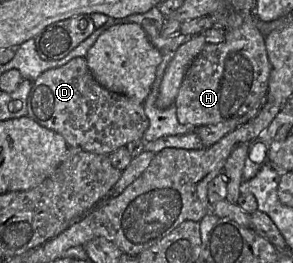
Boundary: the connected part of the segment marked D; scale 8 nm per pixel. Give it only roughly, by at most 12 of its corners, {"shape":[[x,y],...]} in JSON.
{"shape":[[83,57],[33,82],[27,116],[69,147],[141,140],[143,104],[102,87]]}

